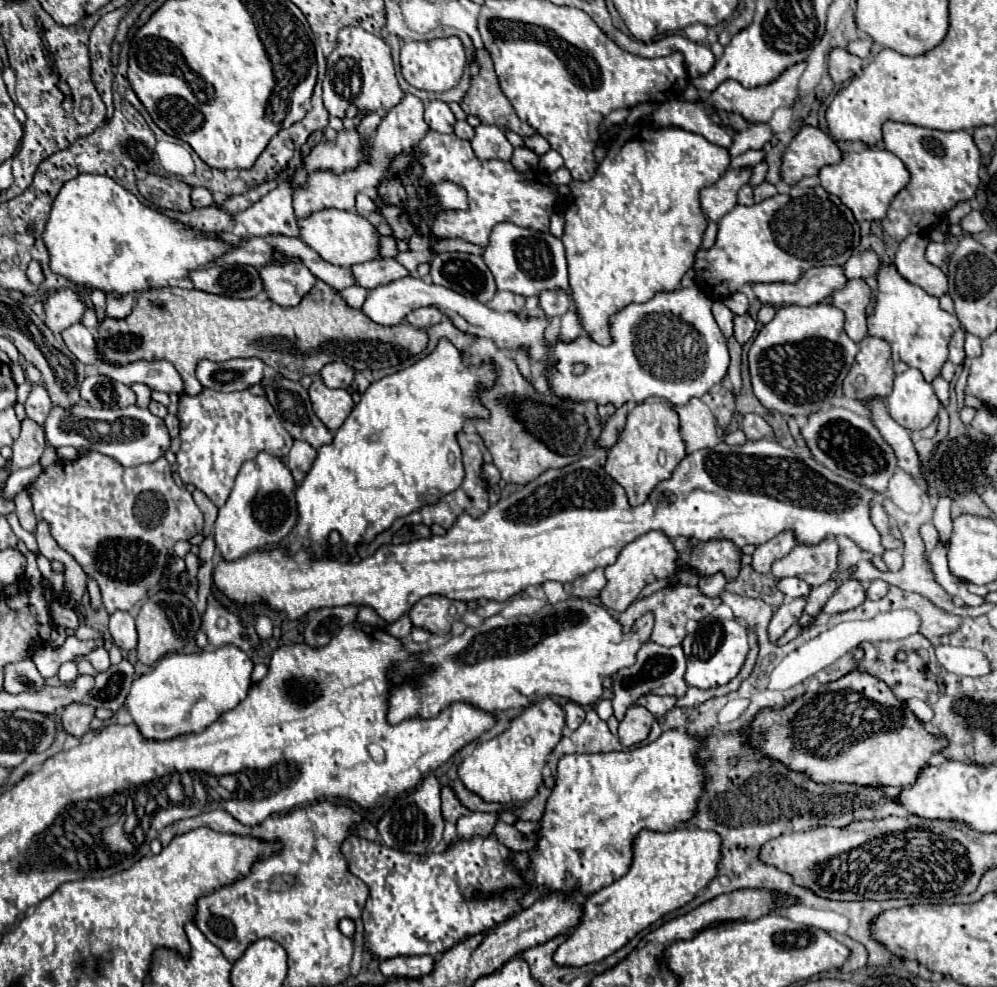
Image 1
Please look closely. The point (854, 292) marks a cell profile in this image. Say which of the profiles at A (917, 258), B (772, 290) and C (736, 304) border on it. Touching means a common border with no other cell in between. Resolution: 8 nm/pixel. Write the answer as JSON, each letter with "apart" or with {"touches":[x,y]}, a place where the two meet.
{"A":"apart","B":{"touches":[837,290]},"C":"apart"}

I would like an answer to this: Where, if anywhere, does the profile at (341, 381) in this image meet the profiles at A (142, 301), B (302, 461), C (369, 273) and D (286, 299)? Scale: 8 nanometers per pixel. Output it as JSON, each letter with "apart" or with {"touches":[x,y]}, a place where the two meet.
{"A":{"touches":[338,361]},"B":"apart","C":"apart","D":"apart"}

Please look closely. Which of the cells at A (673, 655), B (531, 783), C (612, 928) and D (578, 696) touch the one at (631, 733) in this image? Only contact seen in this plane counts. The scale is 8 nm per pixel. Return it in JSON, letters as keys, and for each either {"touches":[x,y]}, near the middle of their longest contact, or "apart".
{"A":{"touches":[625,711]},"B":"apart","C":"apart","D":"apart"}

